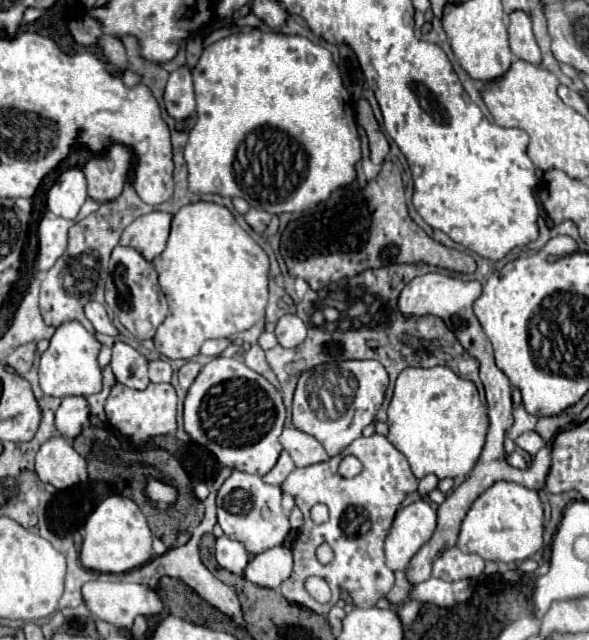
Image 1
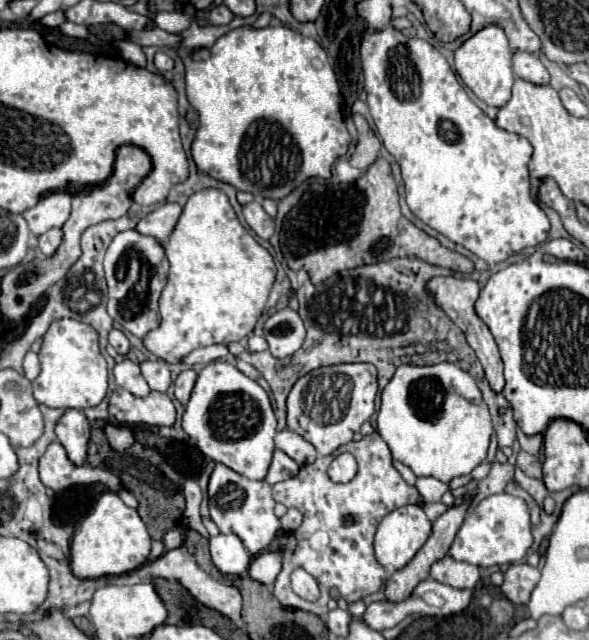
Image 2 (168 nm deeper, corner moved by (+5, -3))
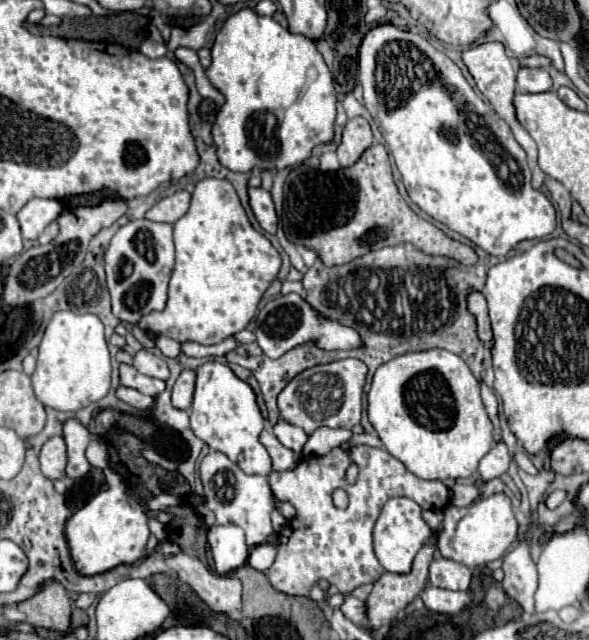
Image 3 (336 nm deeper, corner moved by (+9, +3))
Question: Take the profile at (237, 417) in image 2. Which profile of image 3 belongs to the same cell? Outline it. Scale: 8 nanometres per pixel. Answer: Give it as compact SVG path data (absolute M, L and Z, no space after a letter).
M208 361L196 371L196 389L190 411L192 431L210 447L224 453L248 475L270 475L272 463L264 445L258 441L260 431L264 431L264 417L256 403L256 393L252 387L238 379L226 363Z

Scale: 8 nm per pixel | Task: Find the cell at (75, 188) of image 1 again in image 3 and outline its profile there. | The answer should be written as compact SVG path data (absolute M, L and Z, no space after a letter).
M32 199L18 211L18 221L24 239L38 239L48 223L52 223L62 211L58 199Z

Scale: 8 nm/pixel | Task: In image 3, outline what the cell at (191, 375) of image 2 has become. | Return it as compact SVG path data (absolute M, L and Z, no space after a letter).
M184 369L180 373L180 377L174 383L172 389L172 405L178 409L190 409L192 405L192 393L194 393L194 381L196 381L196 373L190 369Z

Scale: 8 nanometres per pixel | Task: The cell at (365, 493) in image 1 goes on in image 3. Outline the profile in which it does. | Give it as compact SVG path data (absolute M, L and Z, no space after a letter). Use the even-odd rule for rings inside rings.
M354 445L348 451L336 447L322 457L304 459L292 471L272 471L268 479L276 499L296 507L296 517L280 533L276 561L266 571L270 585L286 595L308 597L320 579L336 585L342 595L352 593L364 583L374 583L384 573L384 567L372 551L372 527L390 497L408 497L422 509L432 509L432 497L434 509L448 505L448 489L442 481L420 479L388 451L368 445ZM352 463L358 465L358 479L356 483L346 483L346 471ZM336 489L348 493L350 503L346 509L334 507L332 493Z

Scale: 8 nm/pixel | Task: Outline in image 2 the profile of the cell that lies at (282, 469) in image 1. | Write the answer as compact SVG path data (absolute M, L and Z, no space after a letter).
M276 449L276 451L274 451L274 457L272 457L270 471L268 471L268 475L266 475L266 481L268 481L270 485L274 485L274 483L278 483L278 481L290 479L290 477L294 477L294 475L298 473L298 469L300 469L300 465L298 465L294 459L290 459L284 451Z

